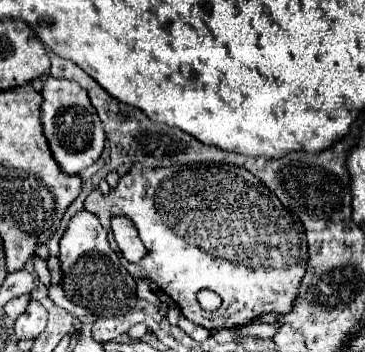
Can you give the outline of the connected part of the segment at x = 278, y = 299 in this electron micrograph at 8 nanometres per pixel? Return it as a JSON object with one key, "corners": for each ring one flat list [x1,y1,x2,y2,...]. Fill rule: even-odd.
{"corners":[[134,163,108,195,94,189,86,197,84,209,100,217,102,227,108,231,112,249,118,253,120,263,132,277,156,283,182,307,182,313,190,321,206,329,242,327,262,313,288,313,298,291,298,283,306,271,306,235,300,219,292,215,260,179,230,163,194,163,162,169,150,169,142,163],[114,215,130,219,148,249,148,255,136,265,126,263,124,255,120,255,110,227,110,219],[200,289,212,289,218,293,222,297,222,305,212,313,204,311,196,301,196,293]]}

